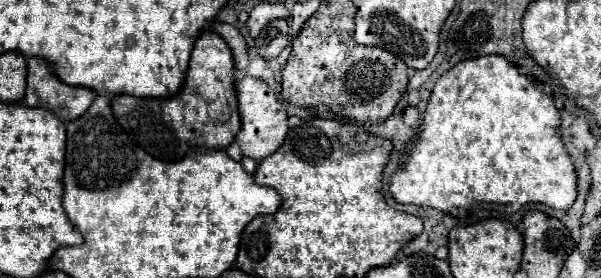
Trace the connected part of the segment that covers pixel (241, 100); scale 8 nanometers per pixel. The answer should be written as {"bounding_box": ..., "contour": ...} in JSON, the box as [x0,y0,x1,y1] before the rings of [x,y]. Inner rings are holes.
{"bounding_box":[236,76,288,160],"contour":[[[244,76],[244,78],[236,80],[236,100],[238,100],[240,120],[242,120],[242,128],[236,134],[236,142],[242,150],[242,154],[252,160],[262,160],[262,158],[274,154],[278,150],[278,146],[282,146],[284,136],[288,132],[288,124],[286,124],[288,114],[286,114],[284,106],[278,102],[278,98],[274,96],[274,92],[268,88],[266,82],[252,78],[252,76]]]}

